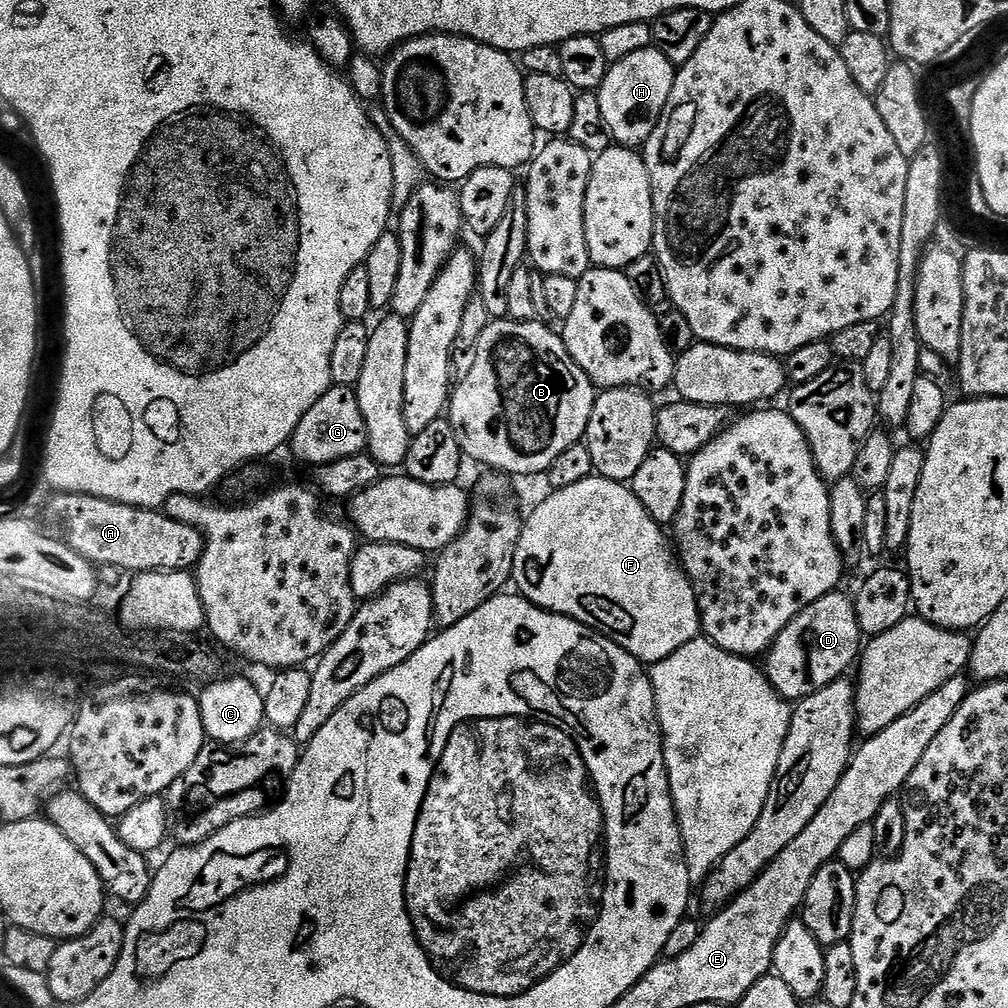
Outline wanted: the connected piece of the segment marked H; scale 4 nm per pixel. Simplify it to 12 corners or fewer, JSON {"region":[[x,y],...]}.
{"region":[[655,46],[611,65],[599,91],[617,145],[643,149],[677,65]]}

